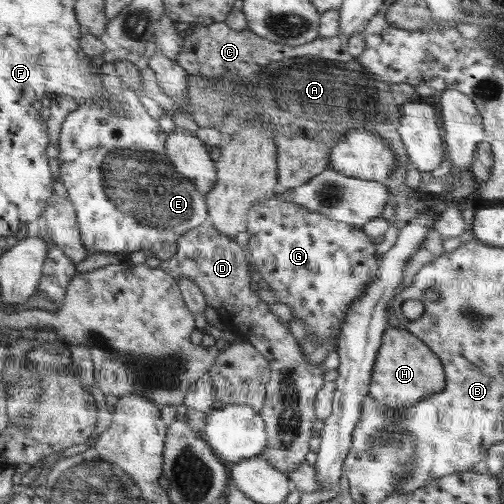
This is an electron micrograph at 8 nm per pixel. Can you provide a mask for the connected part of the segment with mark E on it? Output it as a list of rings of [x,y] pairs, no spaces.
[[[110,64],[108,68],[110,68],[110,72],[103,75],[103,83],[108,84],[112,89],[114,88],[110,94],[116,96],[116,98],[120,98],[120,102],[122,102],[122,96],[120,96],[120,94],[124,94],[124,106],[120,108],[120,114],[114,114],[118,108],[118,106],[115,106],[115,109],[112,111],[112,116],[110,116],[110,114],[106,112],[106,109],[108,108],[104,108],[102,104],[91,105],[90,103],[79,102],[77,108],[66,116],[66,119],[62,123],[58,141],[58,148],[60,149],[58,160],[60,163],[61,182],[63,182],[68,192],[67,198],[74,205],[74,209],[76,209],[78,229],[80,229],[82,243],[84,243],[84,247],[86,247],[88,254],[92,255],[97,252],[108,252],[111,254],[123,254],[127,256],[129,253],[136,252],[136,250],[140,249],[150,253],[153,250],[162,248],[164,244],[169,245],[173,241],[176,242],[186,231],[196,228],[198,225],[207,223],[207,204],[205,203],[205,195],[200,194],[183,174],[180,174],[180,172],[175,169],[172,162],[168,159],[165,150],[167,134],[160,128],[158,120],[154,120],[154,118],[146,112],[146,108],[140,104],[140,98],[128,88],[127,84],[124,84],[123,80],[118,78],[117,67],[114,68],[114,66]]]

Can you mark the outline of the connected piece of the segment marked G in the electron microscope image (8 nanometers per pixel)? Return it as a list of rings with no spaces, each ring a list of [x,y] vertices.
[[[278,190],[276,194],[272,195],[272,197],[266,198],[266,200],[262,199],[260,201],[256,201],[256,203],[252,203],[250,205],[250,211],[248,211],[248,244],[244,247],[246,252],[250,256],[250,265],[252,270],[258,271],[258,274],[264,278],[264,280],[270,286],[276,300],[280,304],[285,304],[292,310],[293,318],[296,320],[300,320],[302,324],[304,324],[304,328],[306,329],[306,338],[308,340],[312,340],[314,342],[314,346],[322,346],[322,344],[330,344],[330,342],[338,342],[338,338],[340,336],[340,326],[344,324],[344,320],[346,320],[346,312],[348,312],[348,308],[353,303],[356,303],[362,295],[364,295],[364,290],[378,278],[378,268],[380,268],[380,262],[382,262],[382,254],[378,254],[378,244],[372,241],[372,237],[370,235],[366,235],[364,233],[364,229],[362,227],[356,227],[354,225],[349,225],[344,222],[336,222],[334,220],[330,220],[324,215],[318,213],[318,211],[310,211],[304,206],[298,205],[298,203],[288,203],[288,201],[281,200],[282,199],[282,190]]]

